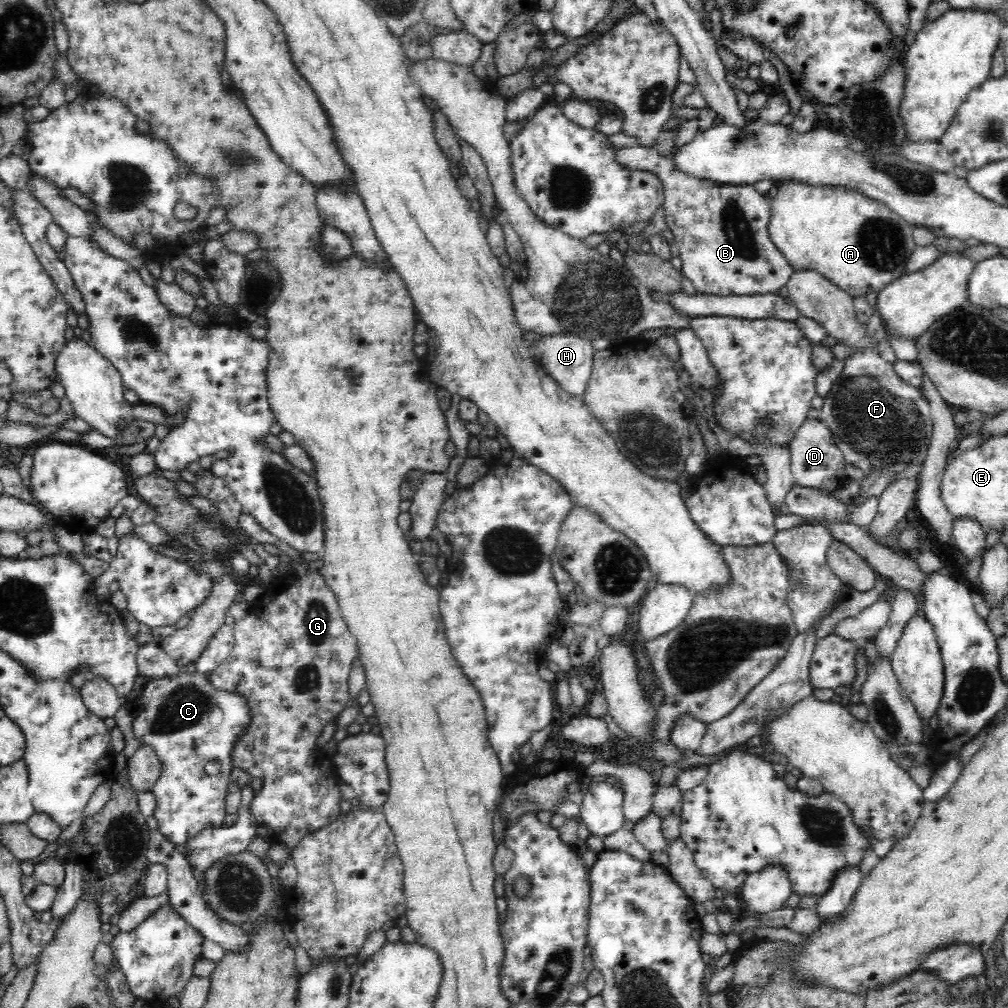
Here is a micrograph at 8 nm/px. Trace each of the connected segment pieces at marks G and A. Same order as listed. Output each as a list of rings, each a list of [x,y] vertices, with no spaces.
[[[317,569],[310,571],[296,578],[292,588],[276,590],[266,605],[260,606],[258,600],[254,609],[254,604],[249,604],[248,614],[235,619],[232,625],[234,646],[228,658],[209,675],[214,688],[241,694],[249,706],[251,722],[234,746],[232,765],[260,783],[261,790],[252,800],[252,815],[259,826],[272,828],[276,838],[286,845],[290,860],[292,850],[306,834],[336,822],[341,816],[343,799],[338,778],[334,780],[333,766],[320,770],[316,749],[324,726],[348,704],[350,665],[359,653],[357,638],[343,619],[335,594]]]
[[[802,182],[780,183],[776,197],[769,201],[770,220],[768,234],[794,271],[811,270],[832,281],[850,297],[878,293],[890,282],[906,273],[911,252],[917,247],[912,239],[911,227],[884,203],[870,199],[854,189],[844,187],[806,185]]]

